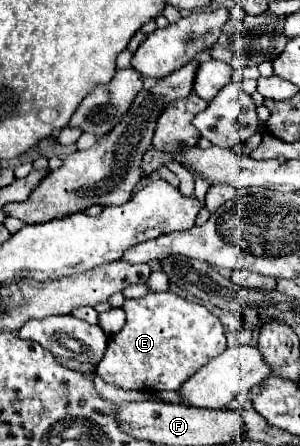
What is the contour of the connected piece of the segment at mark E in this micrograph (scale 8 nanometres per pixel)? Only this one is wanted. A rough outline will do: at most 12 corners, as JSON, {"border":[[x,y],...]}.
{"border":[[170,290],[124,302],[96,374],[180,390],[226,348],[220,318]]}

